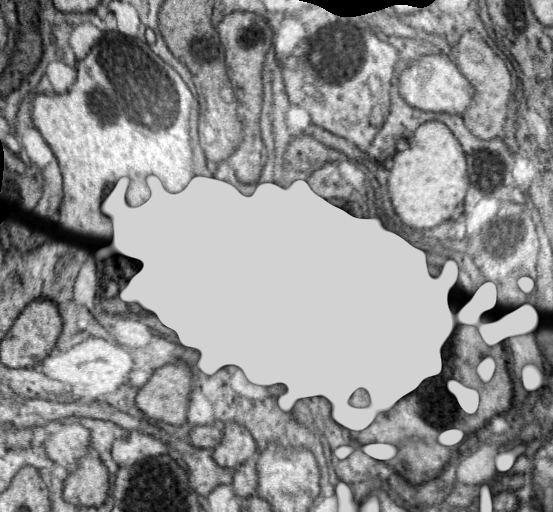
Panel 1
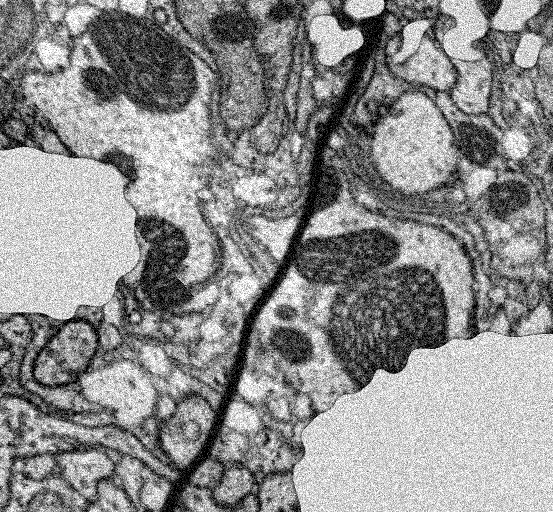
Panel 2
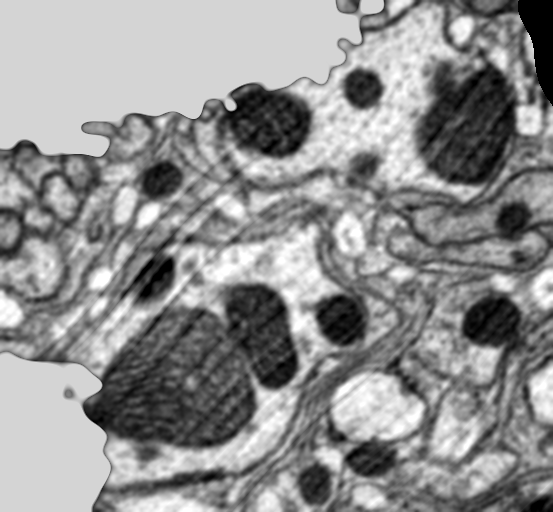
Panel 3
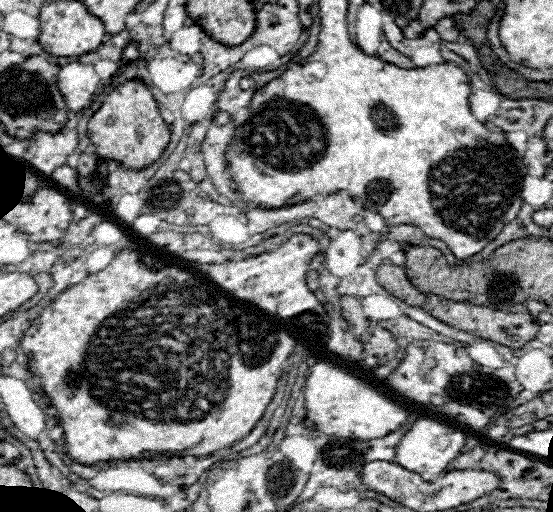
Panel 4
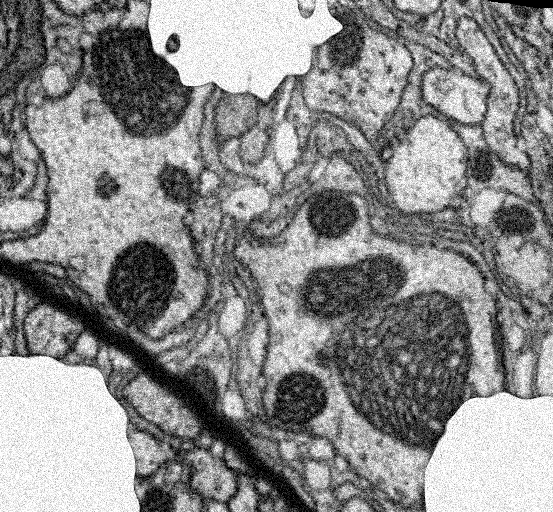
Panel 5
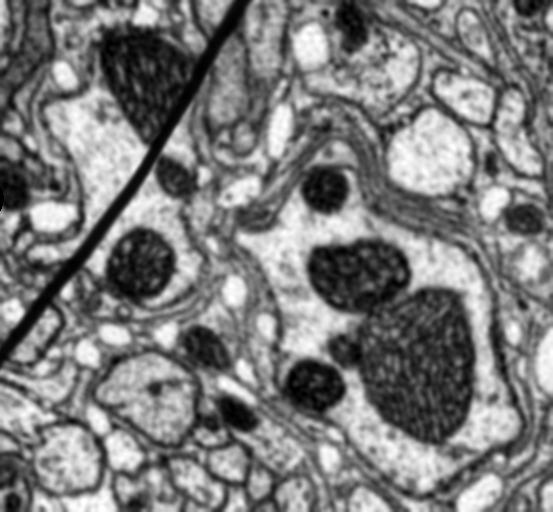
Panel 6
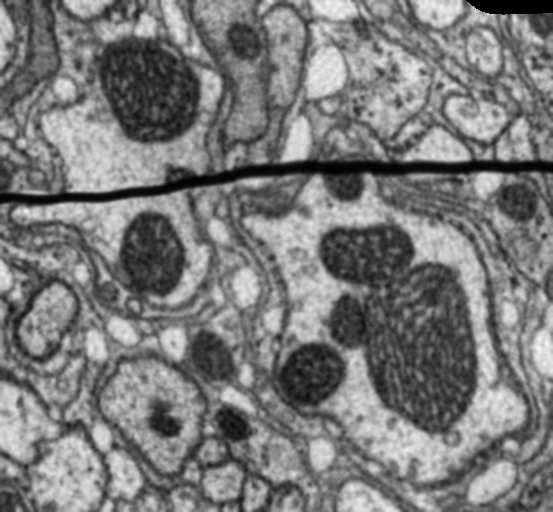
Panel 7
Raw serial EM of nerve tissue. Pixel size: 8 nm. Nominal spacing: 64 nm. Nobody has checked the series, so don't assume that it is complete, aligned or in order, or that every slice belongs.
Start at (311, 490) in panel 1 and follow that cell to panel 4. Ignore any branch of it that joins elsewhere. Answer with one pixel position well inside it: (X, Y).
(45, 215)

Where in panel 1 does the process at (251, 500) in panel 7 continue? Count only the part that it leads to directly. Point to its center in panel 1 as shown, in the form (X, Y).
(244, 482)

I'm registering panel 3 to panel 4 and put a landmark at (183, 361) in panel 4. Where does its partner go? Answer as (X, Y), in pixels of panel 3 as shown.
(198, 385)

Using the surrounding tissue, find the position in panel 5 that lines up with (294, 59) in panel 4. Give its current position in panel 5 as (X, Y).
(67, 282)

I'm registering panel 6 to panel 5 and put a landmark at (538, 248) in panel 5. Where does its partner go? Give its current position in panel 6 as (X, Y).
(541, 246)

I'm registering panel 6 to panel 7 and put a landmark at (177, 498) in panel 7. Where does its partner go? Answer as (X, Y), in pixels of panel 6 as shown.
(181, 473)

